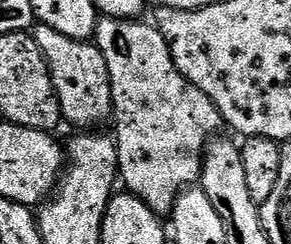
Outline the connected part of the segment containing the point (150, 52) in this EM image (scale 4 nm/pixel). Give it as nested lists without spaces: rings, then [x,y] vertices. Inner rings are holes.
[[[102,16],[97,22],[95,43],[107,59],[117,96],[115,140],[120,180],[123,185],[125,181],[124,188],[128,192],[142,197],[157,214],[172,214],[177,197],[200,178],[205,146],[223,125],[221,112],[203,90],[185,78],[175,63],[168,39],[156,24],[148,25],[145,19]]]

